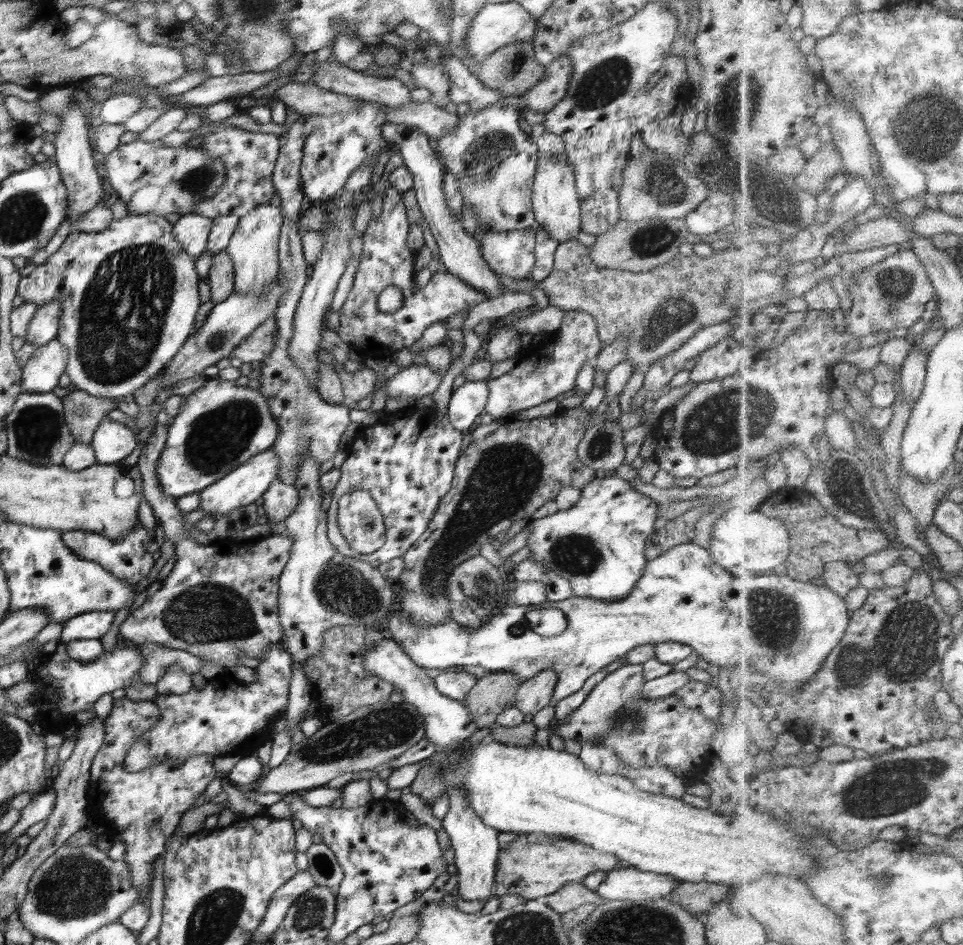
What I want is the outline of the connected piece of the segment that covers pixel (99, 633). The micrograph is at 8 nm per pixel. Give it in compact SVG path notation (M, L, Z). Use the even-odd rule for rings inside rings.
M94 611L70 618L64 623L60 641L69 643L82 639L100 640L110 630L114 615L112 611Z

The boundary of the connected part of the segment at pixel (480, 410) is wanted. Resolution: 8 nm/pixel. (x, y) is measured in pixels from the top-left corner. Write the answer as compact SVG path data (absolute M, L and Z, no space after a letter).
M466 381L453 390L447 409L450 423L456 430L468 430L478 417L485 414L489 388L486 381Z

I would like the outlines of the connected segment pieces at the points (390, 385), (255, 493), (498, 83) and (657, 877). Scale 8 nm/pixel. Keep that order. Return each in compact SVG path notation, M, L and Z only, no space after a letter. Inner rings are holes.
M428 363L424 365L410 365L400 368L400 371L392 377L386 379L384 388L388 393L387 400L398 398L405 400L413 398L418 400L433 392L441 383L442 377L434 371Z
M272 447L267 448L264 452L251 456L243 465L231 470L220 480L208 485L208 488L199 492L200 509L214 517L256 502L279 476L281 462L277 456L278 453Z
M512 42L490 54L480 65L476 76L486 88L496 89L505 97L509 97L528 93L543 79L544 71L545 66L536 60L532 42Z
M621 866L607 873L596 894L605 901L644 901L668 897L676 888L676 879L667 874L644 872Z

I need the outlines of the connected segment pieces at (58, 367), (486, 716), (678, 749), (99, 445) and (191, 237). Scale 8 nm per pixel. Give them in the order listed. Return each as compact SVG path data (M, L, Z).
M58 339L48 344L35 347L34 353L22 368L22 391L45 393L54 390L58 386L60 376L66 372L68 352Z
M500 671L487 672L482 678L477 679L477 683L470 689L470 692L463 700L464 706L467 706L474 722L478 728L490 726L495 718L506 708L506 704L514 702L516 691L521 685L521 680L514 673L502 673Z
M626 663L608 673L578 709L564 720L557 719L556 734L579 743L598 740L606 749L616 751L622 763L632 768L668 768L687 785L716 776L712 743L718 735L720 719L704 718L700 710L689 709L675 694L656 700L640 697L646 681L642 665Z
M107 417L95 429L90 445L98 463L120 464L132 454L136 444L138 441L130 427Z
M190 213L182 215L173 225L174 238L190 256L198 257L207 250L212 219Z

